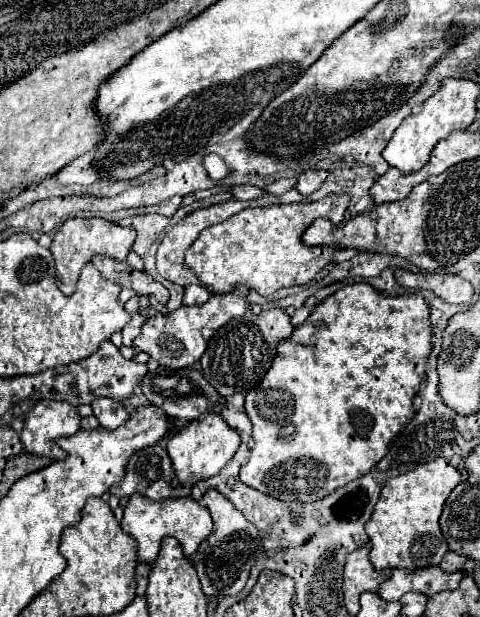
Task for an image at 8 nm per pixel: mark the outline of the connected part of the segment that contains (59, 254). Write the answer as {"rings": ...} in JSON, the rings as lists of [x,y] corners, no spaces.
{"rings":[[[96,217],[66,219],[50,245],[52,257],[56,261],[56,285],[60,287],[60,291],[64,295],[72,295],[76,291],[76,281],[78,281],[78,275],[80,275],[84,263],[88,263],[98,253],[108,255],[116,261],[126,261],[126,255],[132,249],[134,237],[136,237],[136,231],[132,231],[130,227],[120,227],[120,225],[104,221],[104,219],[96,219]]]}

